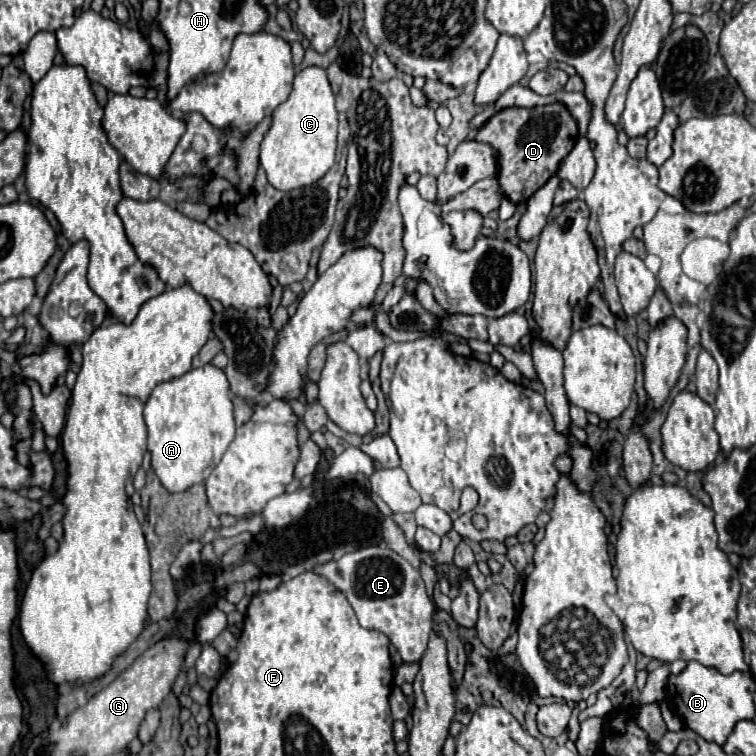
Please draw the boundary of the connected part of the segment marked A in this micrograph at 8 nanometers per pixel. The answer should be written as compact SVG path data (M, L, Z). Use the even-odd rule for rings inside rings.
M211 364L155 386L143 416L149 430L151 466L169 492L185 492L193 484L201 484L235 438L229 382L225 372Z

